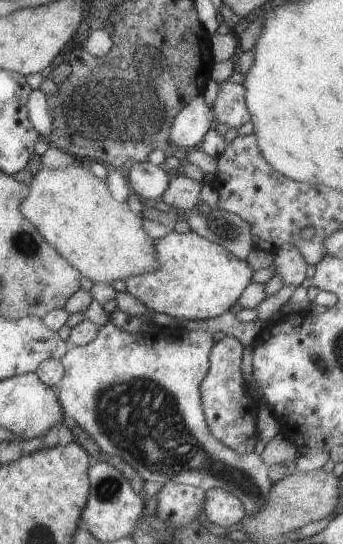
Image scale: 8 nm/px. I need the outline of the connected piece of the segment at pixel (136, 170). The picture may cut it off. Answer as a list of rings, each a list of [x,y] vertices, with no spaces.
[[[148,161],[134,163],[124,173],[132,192],[140,199],[151,201],[160,200],[166,190],[169,177],[160,167]]]

